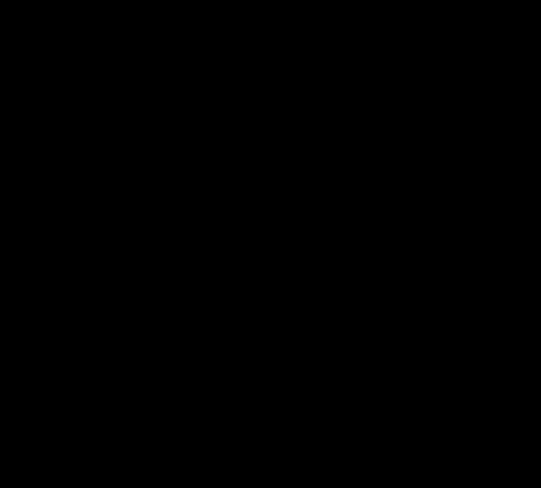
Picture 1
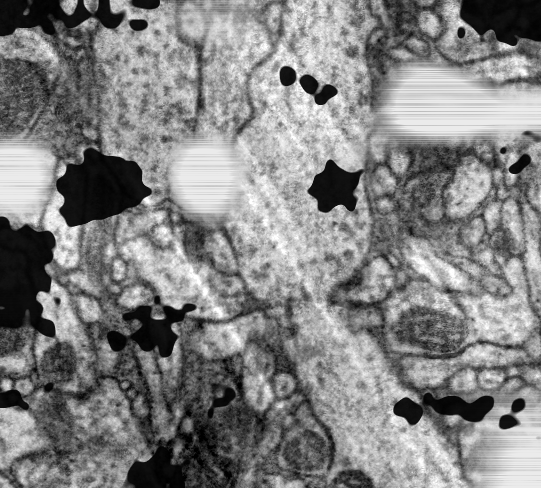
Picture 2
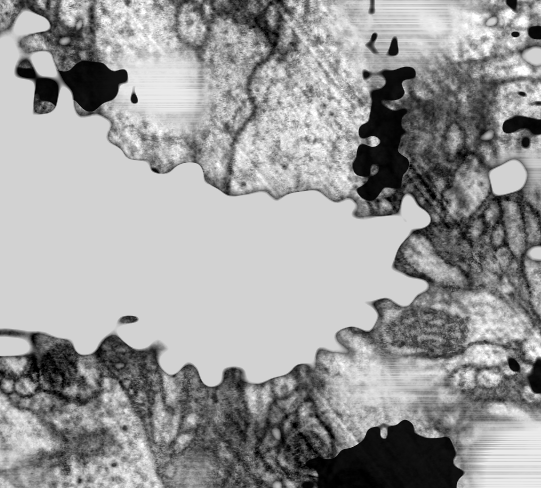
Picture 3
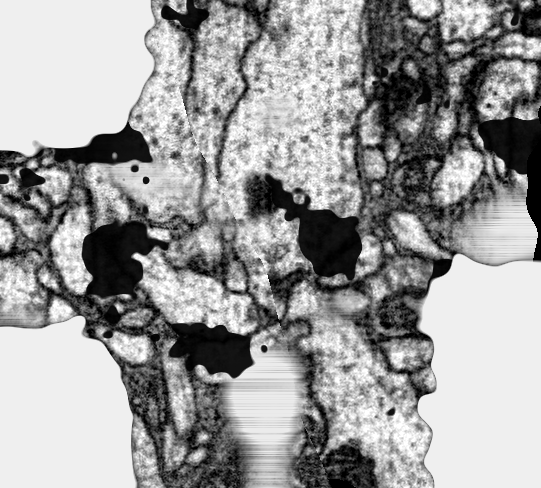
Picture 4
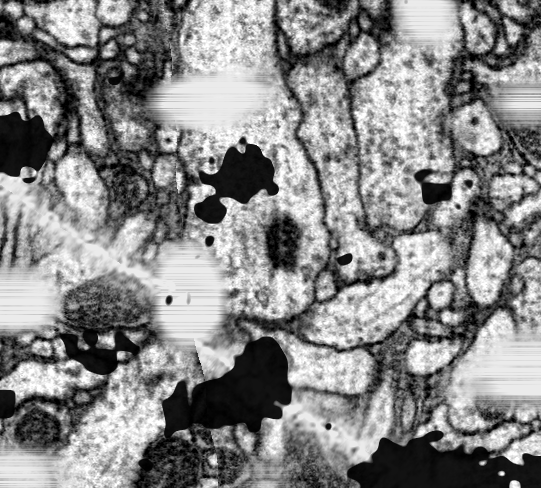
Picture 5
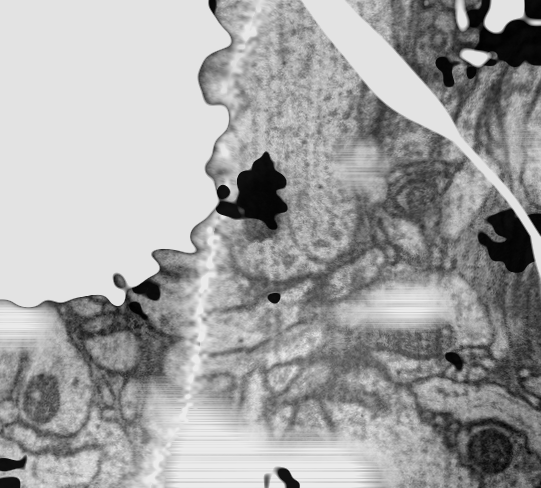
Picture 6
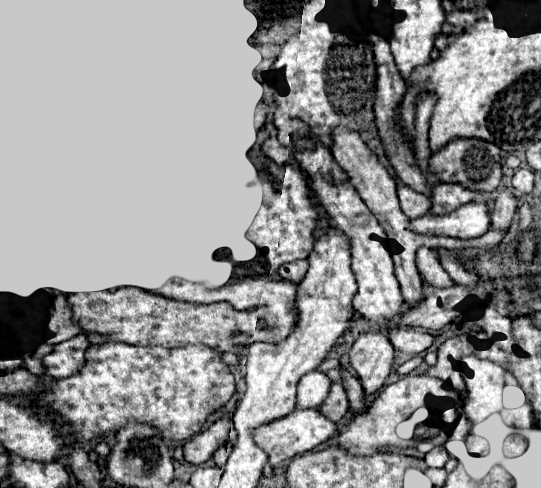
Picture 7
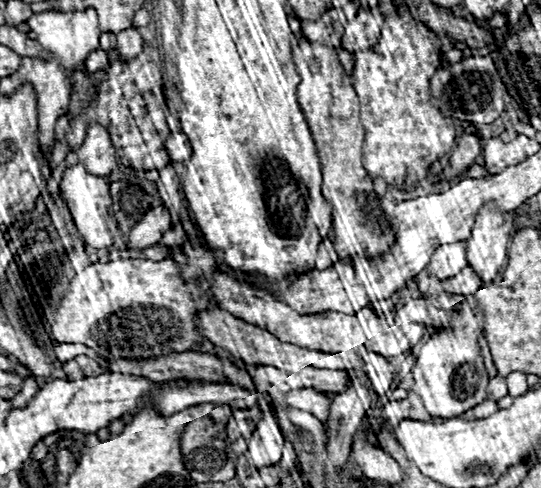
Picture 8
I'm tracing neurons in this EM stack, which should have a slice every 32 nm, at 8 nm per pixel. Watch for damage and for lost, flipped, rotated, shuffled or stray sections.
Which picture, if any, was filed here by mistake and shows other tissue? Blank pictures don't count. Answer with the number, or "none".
none

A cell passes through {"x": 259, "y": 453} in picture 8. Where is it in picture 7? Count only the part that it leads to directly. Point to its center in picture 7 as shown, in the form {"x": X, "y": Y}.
{"x": 472, "y": 219}

